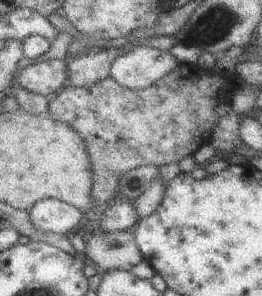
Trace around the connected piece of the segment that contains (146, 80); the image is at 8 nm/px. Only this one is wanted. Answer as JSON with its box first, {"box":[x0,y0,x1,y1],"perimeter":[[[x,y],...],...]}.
{"box":[109,46,179,89],"perimeter":[[[138,46],[112,62],[109,76],[123,88],[144,89],[179,65],[171,50]]]}

